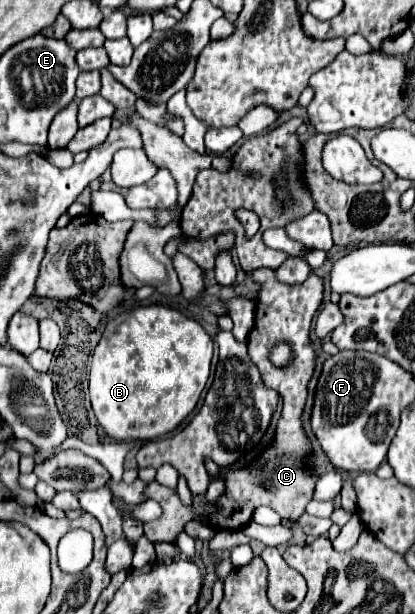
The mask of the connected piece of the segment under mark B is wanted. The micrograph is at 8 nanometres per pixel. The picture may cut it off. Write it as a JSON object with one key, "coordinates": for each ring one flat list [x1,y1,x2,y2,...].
{"coordinates":[[151,304,121,312,106,324,90,364,90,400,100,426,114,440,152,440,170,434,196,408,210,376,210,360,212,338,178,310]]}

